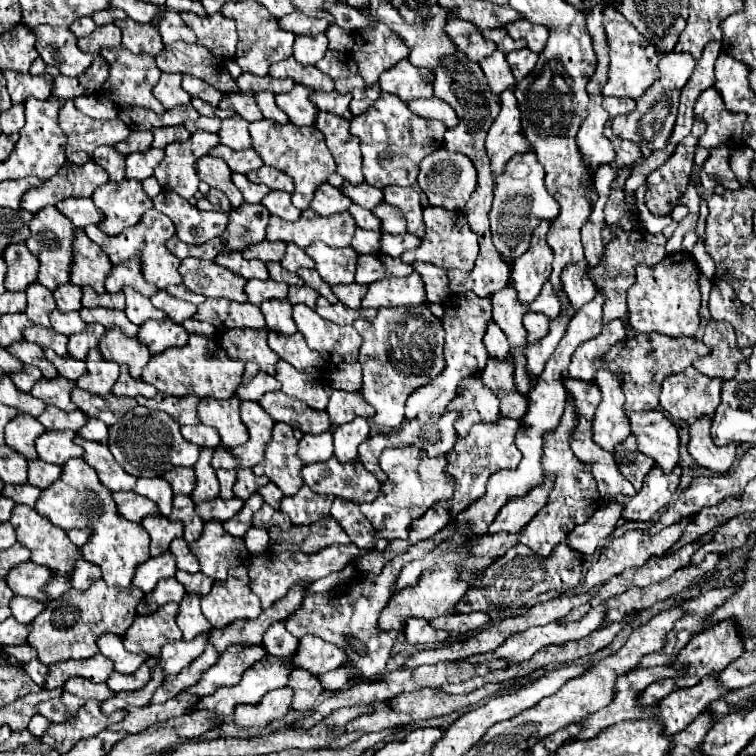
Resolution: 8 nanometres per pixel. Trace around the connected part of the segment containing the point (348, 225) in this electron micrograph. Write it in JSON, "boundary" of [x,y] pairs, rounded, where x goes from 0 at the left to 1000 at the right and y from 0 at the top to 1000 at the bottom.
{"boundary":[[[401,278],[393,294],[377,294],[358,286],[353,296],[353,317],[390,320],[396,328],[406,328],[417,317],[425,317],[438,328],[464,325],[467,307],[470,291],[462,280],[446,280],[443,286],[425,288],[411,278]]]}

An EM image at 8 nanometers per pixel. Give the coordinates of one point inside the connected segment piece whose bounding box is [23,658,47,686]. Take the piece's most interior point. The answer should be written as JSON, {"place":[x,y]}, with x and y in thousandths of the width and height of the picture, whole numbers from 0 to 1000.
{"place":[49,888]}

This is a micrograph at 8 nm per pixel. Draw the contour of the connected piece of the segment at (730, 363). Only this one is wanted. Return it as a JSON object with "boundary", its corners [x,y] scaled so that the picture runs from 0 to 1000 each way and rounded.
{"boundary":[[[940,423],[933,431],[929,451],[933,456],[939,456],[940,466],[938,471],[919,476],[917,484],[938,500],[967,503],[975,495],[975,481],[985,474],[983,463],[975,459],[971,434],[962,426]]]}

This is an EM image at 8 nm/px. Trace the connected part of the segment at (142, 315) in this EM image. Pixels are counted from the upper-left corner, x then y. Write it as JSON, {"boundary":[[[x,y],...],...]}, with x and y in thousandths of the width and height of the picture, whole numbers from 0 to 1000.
{"boundary":[[[163,381],[163,386],[168,392],[168,405],[165,405],[168,407],[168,421],[176,429],[187,431],[197,421],[205,421],[205,423],[216,423],[218,421],[218,413],[210,413],[210,407],[205,407],[200,402],[200,397],[192,394],[189,389],[179,386],[176,381]]]}

